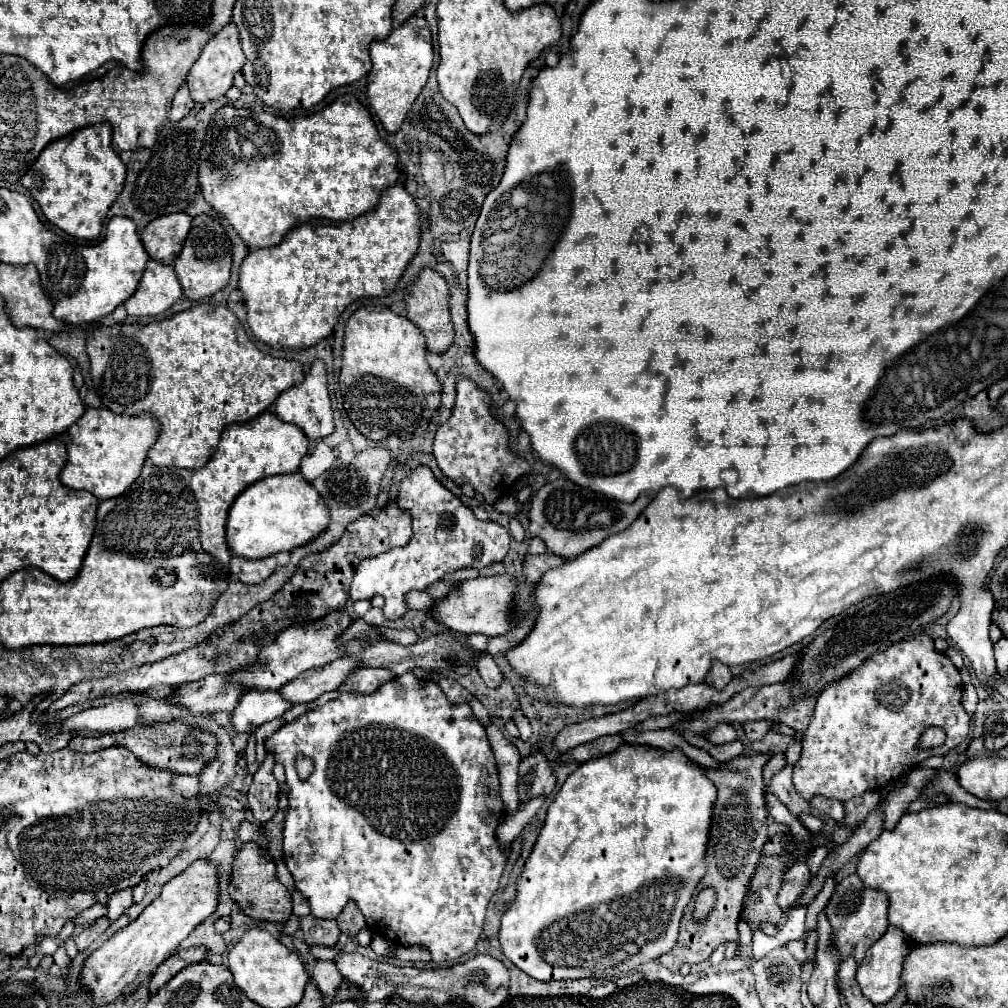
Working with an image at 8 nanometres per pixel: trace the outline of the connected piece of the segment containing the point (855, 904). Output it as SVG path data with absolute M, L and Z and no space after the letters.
M847 875L831 895L827 903L827 915L833 925L833 941L837 947L837 953L841 959L847 959L849 953L855 953L857 963L863 961L865 951L887 931L887 909L889 909L889 897L885 893L879 893L877 889L865 887L861 877Z

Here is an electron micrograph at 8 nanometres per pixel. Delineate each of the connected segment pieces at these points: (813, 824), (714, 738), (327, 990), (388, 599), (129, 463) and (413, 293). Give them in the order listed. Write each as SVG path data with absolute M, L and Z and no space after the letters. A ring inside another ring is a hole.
M811 813L801 815L801 823L803 823L805 829L809 829L811 833L817 833L817 831L821 831L821 829L825 827L825 821L819 821L819 817L817 817L817 815L811 815Z
M723 723L719 727L713 727L713 731L707 731L705 739L709 739L713 745L725 745L725 743L735 741L737 733L735 733L735 729L729 723Z
M317 961L313 967L313 981L323 995L333 997L339 991L343 977L333 961Z
M419 467L401 481L397 501L401 509L411 515L411 541L405 547L395 547L389 553L361 561L351 583L353 601L371 599L373 595L383 597L383 615L389 621L397 621L407 613L409 607L405 603L405 595L409 591L427 591L427 587L443 581L457 569L489 567L491 563L503 561L509 551L509 531L495 521L479 521L471 509L465 509L465 505L435 479L429 467ZM477 545L481 545L479 557L475 557Z
M89 407L85 415L67 431L67 465L61 471L61 483L69 489L85 489L97 499L113 499L141 475L147 451L157 441L157 425L153 417L117 415L109 409Z
M423 269L421 275L415 279L413 287L409 289L409 295L405 295L405 305L407 305L407 319L421 329L421 333L427 339L427 349L433 353L445 353L455 341L455 331L453 331L451 315L449 315L447 281L437 271Z

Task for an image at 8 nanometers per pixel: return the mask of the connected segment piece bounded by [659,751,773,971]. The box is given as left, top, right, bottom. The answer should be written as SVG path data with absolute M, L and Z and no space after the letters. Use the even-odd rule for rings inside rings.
M757 753L753 757L735 757L727 763L721 771L709 771L709 777L717 785L717 803L713 809L713 827L707 847L707 873L701 879L697 889L713 887L717 901L715 907L709 911L709 917L701 925L695 925L693 921L693 901L685 907L681 927L679 927L679 939L677 945L659 957L661 965L665 965L671 971L679 971L683 963L695 965L705 959L721 945L731 939L739 941L737 935L737 921L739 911L743 905L743 897L747 891L747 881L751 879L755 865L761 857L761 849L765 845L767 837L767 803L765 803L765 785L763 785L763 767L773 757L773 753Z

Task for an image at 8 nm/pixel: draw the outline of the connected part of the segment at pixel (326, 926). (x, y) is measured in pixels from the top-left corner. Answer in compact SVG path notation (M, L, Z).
M313 915L301 917L301 929L307 945L335 947L339 943L337 931L340 931L336 920L317 919Z

